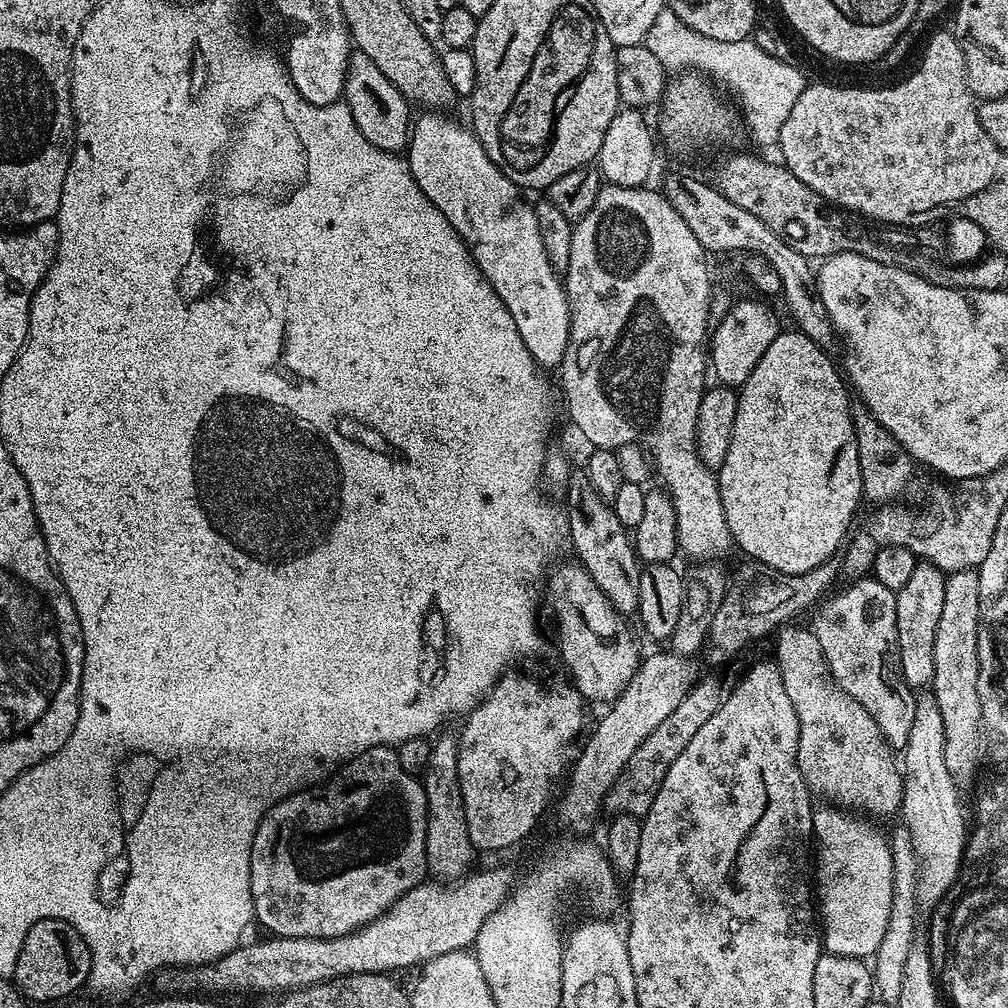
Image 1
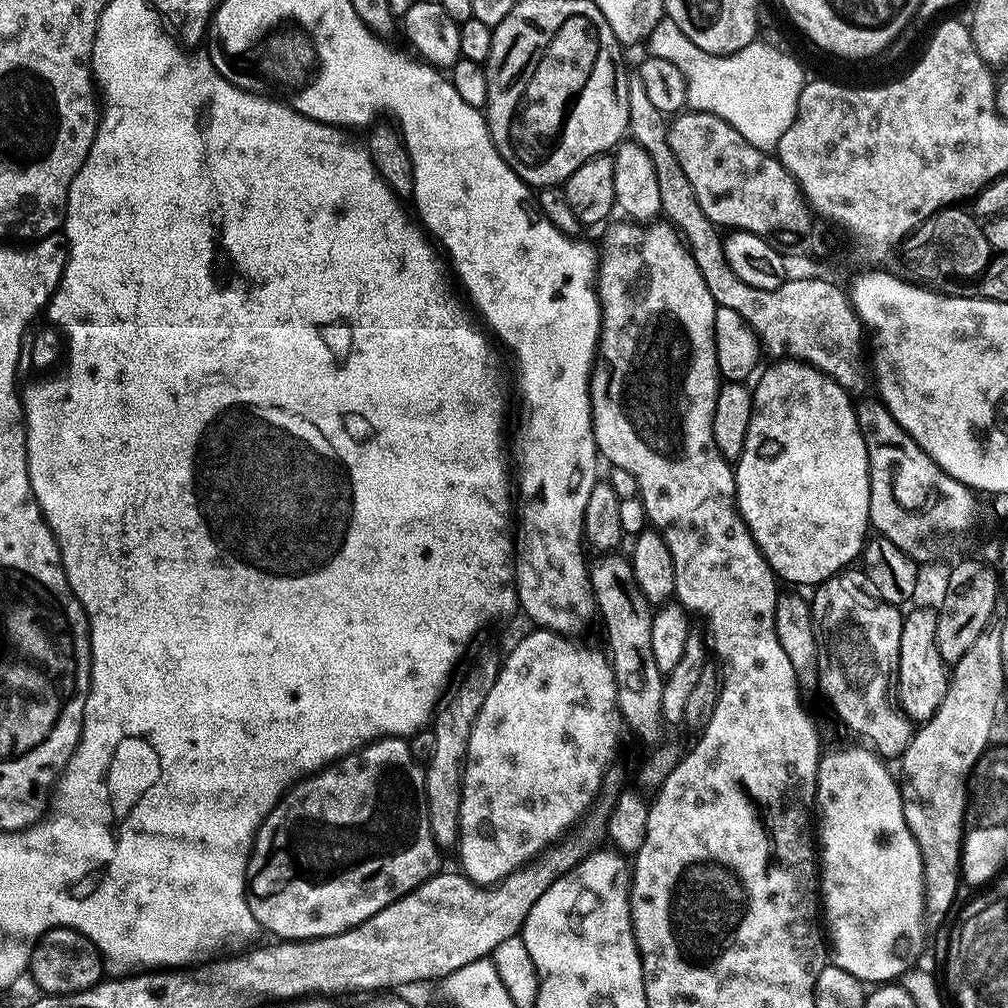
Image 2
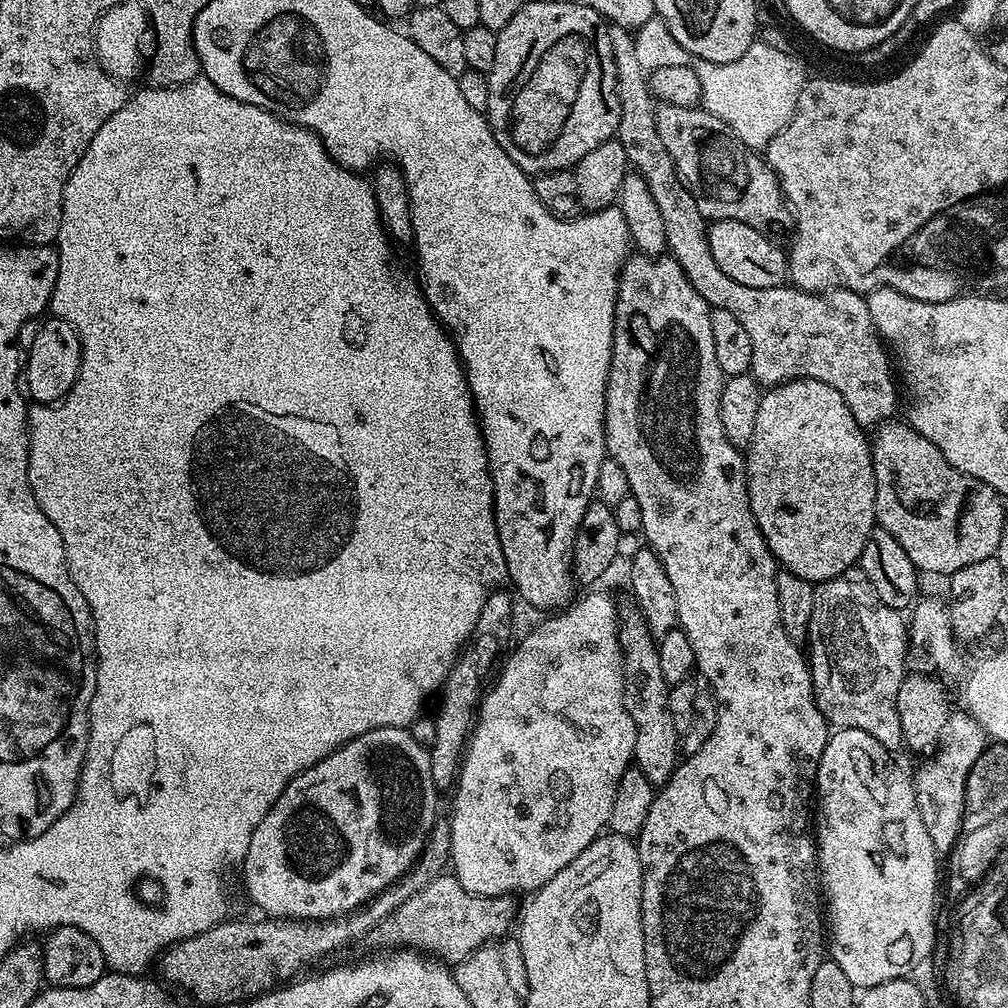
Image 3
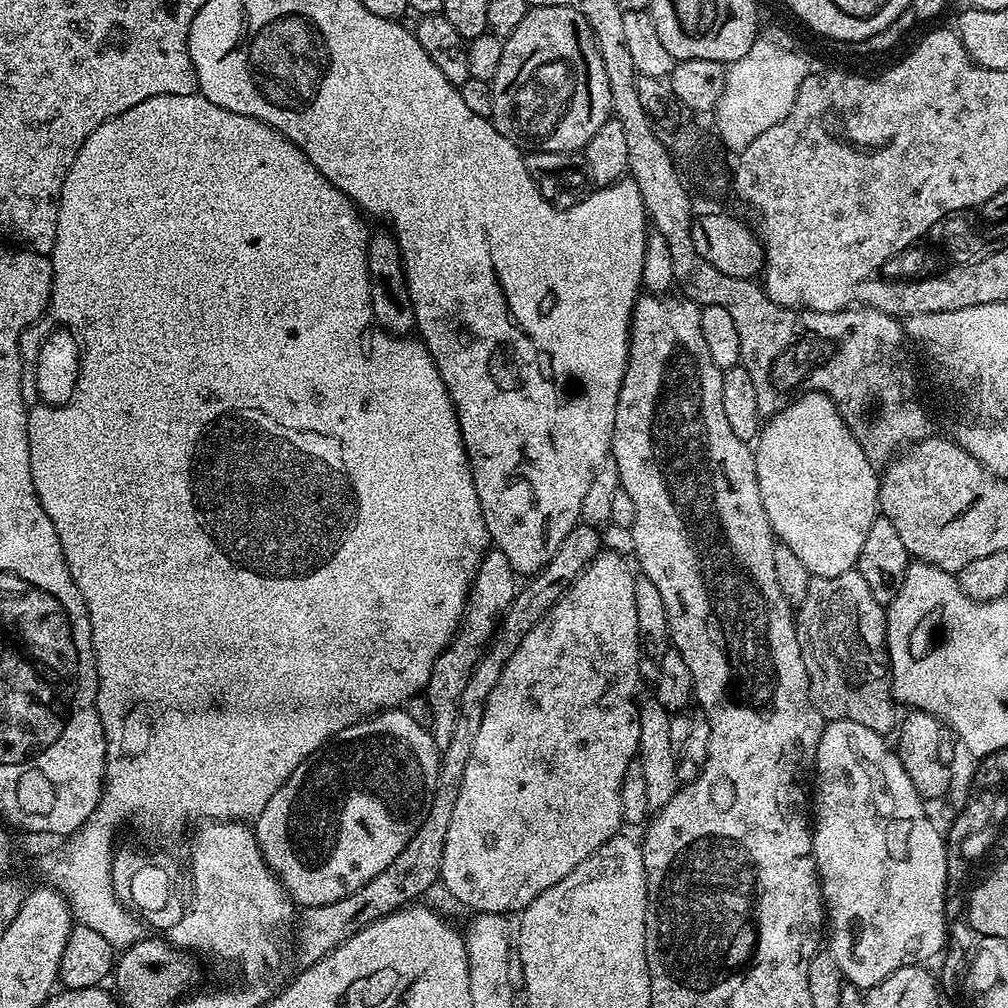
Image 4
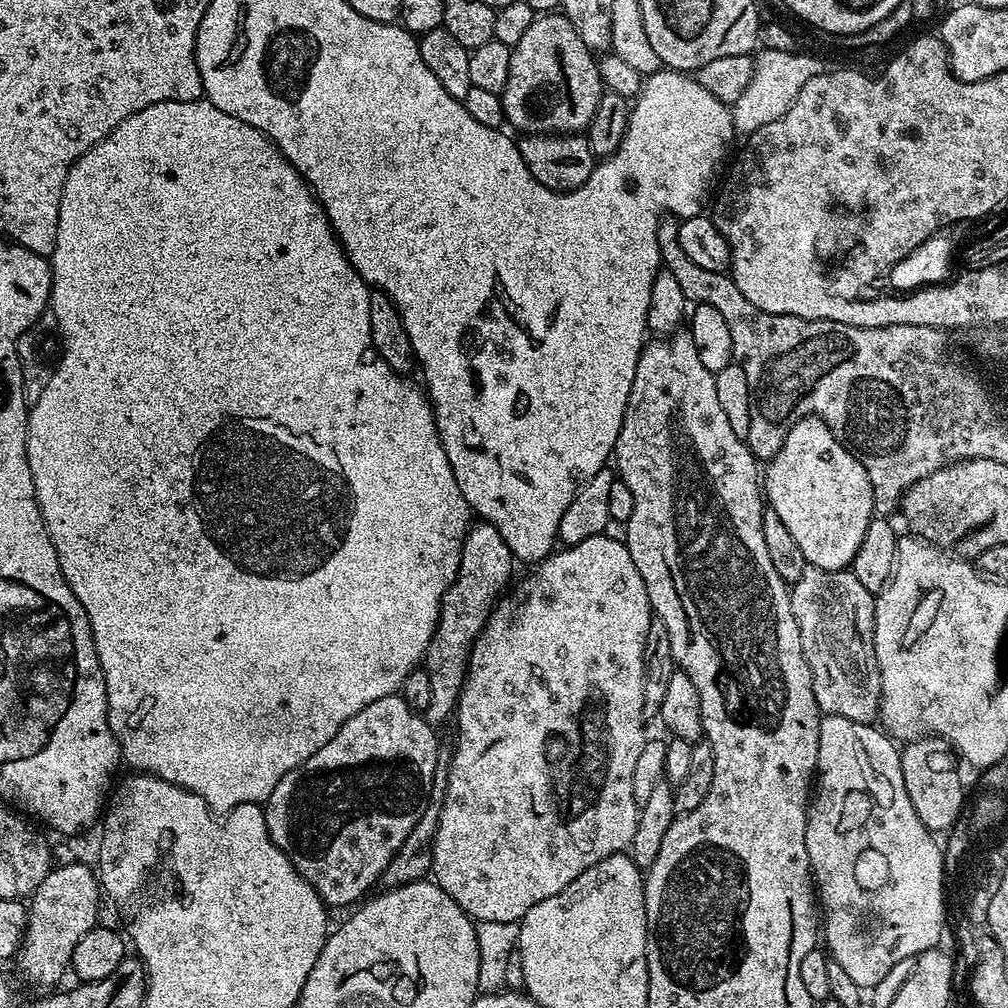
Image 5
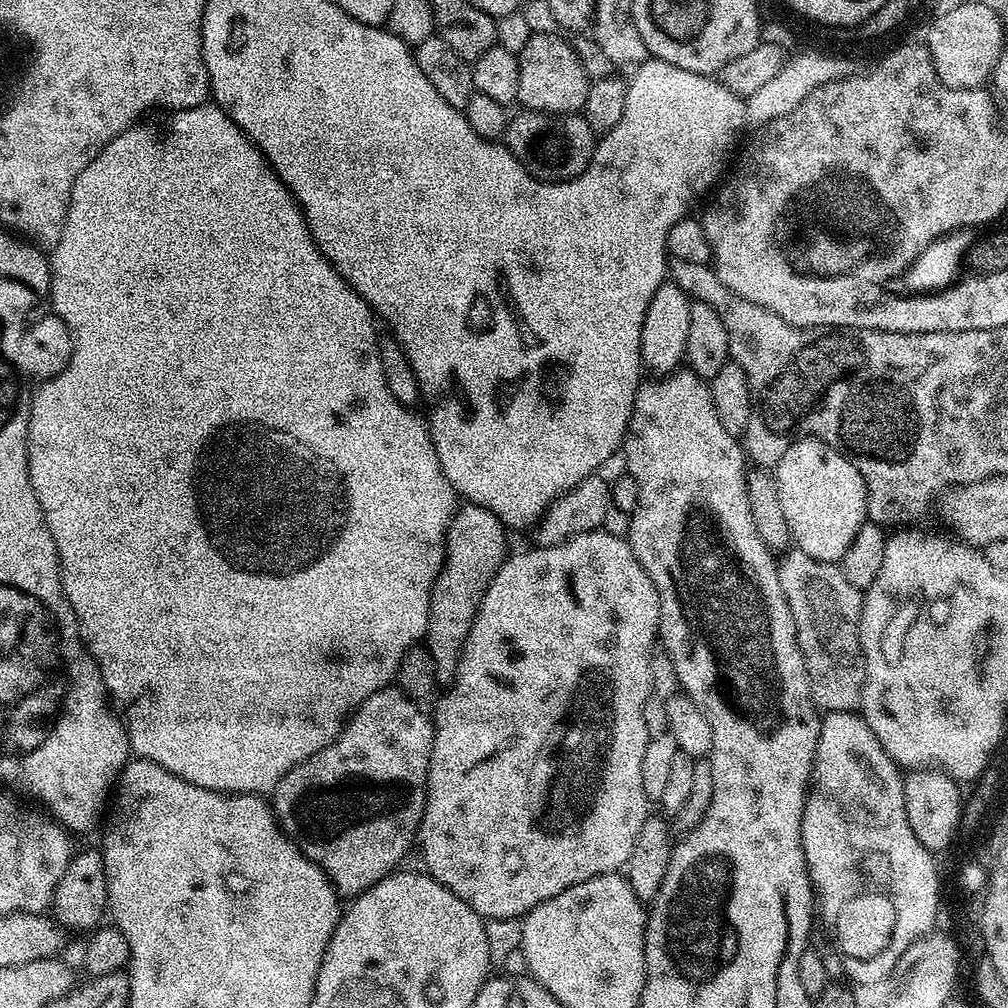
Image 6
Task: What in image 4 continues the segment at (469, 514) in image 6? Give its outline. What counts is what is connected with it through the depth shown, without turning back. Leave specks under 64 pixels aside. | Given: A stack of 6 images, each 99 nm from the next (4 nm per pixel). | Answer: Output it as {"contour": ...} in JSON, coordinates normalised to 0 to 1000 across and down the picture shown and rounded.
{"contour":[[[491,546],[481,548],[479,556],[476,557],[476,564],[472,567],[472,574],[468,577],[468,586],[464,588],[460,614],[453,623],[452,630],[440,644],[440,648],[431,657],[431,665],[423,677],[424,686],[430,695],[442,693],[444,687],[448,687],[449,691],[455,692],[458,685],[462,685],[462,677],[466,677],[470,657],[474,657],[476,646],[488,634],[488,628],[491,627],[496,612],[512,592],[513,586],[514,571],[509,567],[502,550]]]}

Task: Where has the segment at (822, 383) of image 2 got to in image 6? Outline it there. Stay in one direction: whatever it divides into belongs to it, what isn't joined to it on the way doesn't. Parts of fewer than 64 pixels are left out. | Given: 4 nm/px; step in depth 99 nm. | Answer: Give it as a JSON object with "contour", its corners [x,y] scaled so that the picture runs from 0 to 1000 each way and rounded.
{"contour":[[[795,435],[774,455],[768,471],[786,540],[809,556],[836,556],[861,510],[861,483],[844,456],[814,437]]]}

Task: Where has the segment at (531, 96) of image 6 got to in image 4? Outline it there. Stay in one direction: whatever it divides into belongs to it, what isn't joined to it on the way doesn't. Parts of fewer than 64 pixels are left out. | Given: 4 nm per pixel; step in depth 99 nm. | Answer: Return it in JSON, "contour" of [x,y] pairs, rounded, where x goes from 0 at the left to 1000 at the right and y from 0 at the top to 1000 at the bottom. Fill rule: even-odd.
{"contour":[[[528,6],[525,7],[522,18],[518,18],[518,23],[507,32],[506,35],[500,40],[500,49],[498,50],[498,62],[494,64],[494,73],[490,73],[490,77],[487,79],[488,96],[490,97],[490,109],[486,116],[488,124],[494,129],[494,133],[498,133],[498,137],[506,138],[508,129],[514,129],[516,127],[516,115],[506,115],[506,113],[516,113],[516,105],[506,105],[508,103],[508,97],[514,97],[514,95],[524,95],[526,91],[530,93],[530,87],[526,89],[526,83],[530,79],[538,79],[540,73],[526,73],[530,67],[542,63],[540,60],[546,60],[550,56],[560,56],[563,54],[567,60],[573,62],[573,48],[577,50],[583,62],[583,69],[587,73],[587,85],[585,85],[585,93],[587,93],[587,99],[589,101],[581,101],[579,103],[579,89],[583,89],[583,85],[571,81],[571,77],[575,75],[575,71],[579,69],[573,69],[569,73],[569,83],[567,83],[567,89],[563,93],[563,99],[560,99],[558,103],[558,109],[554,113],[550,113],[550,101],[546,103],[546,89],[540,89],[540,91],[532,91],[534,97],[542,95],[540,99],[532,99],[532,101],[538,101],[536,105],[542,105],[540,109],[532,109],[534,113],[542,111],[544,115],[552,115],[552,121],[548,127],[536,131],[536,133],[530,133],[530,131],[524,131],[520,127],[520,135],[530,139],[530,141],[524,141],[524,153],[526,153],[526,143],[534,143],[536,145],[536,153],[546,153],[546,151],[571,151],[574,152],[585,141],[585,137],[589,137],[589,133],[593,133],[593,129],[597,129],[597,125],[602,121],[601,109],[607,109],[607,94],[605,93],[605,77],[601,77],[601,71],[597,71],[597,60],[593,60],[589,54],[589,48],[587,48],[588,42],[583,40],[583,35],[586,32],[581,32],[581,28],[585,26],[579,26],[581,18],[575,12],[574,7],[571,6],[538,6],[537,8]],[[587,103],[587,115],[575,115],[575,105],[577,105],[577,113],[585,113],[583,111],[583,105]]]}

